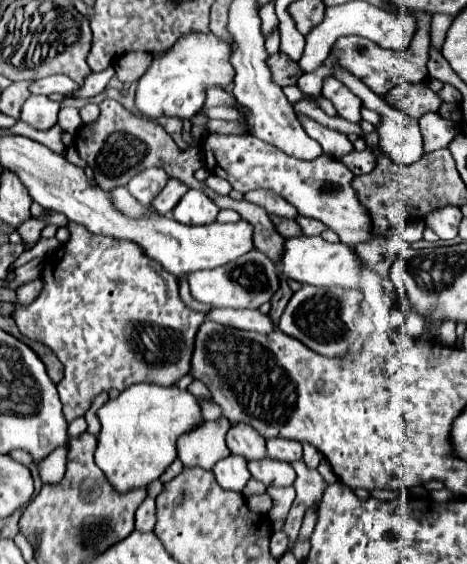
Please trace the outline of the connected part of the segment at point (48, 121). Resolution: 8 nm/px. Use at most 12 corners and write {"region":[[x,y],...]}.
{"region":[[31,95],[21,119],[33,129],[57,123],[60,103]]}

